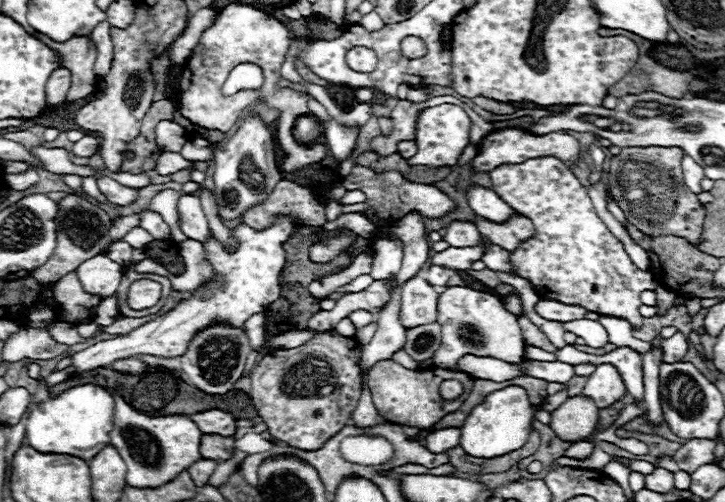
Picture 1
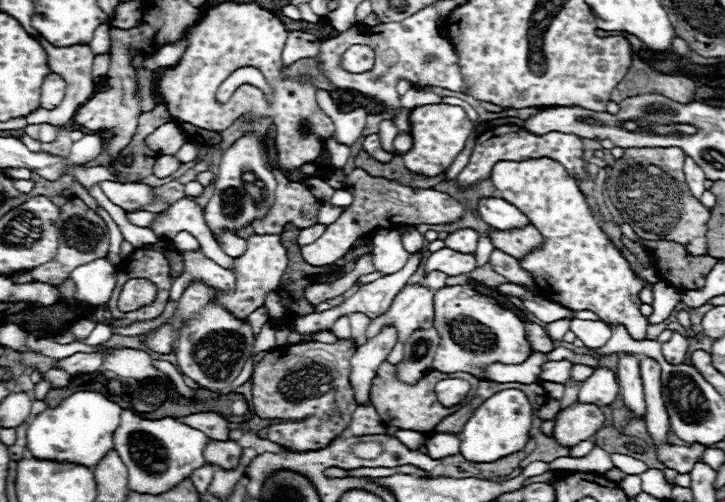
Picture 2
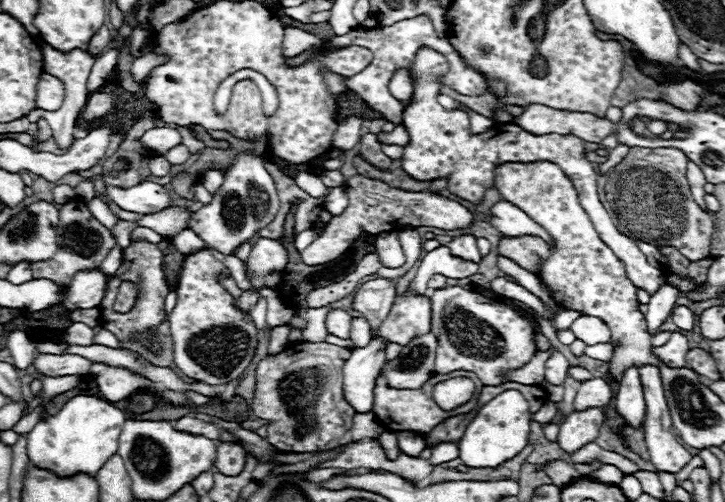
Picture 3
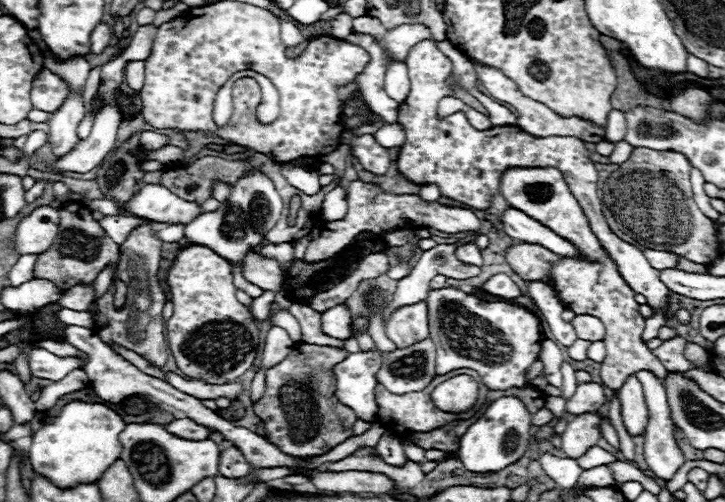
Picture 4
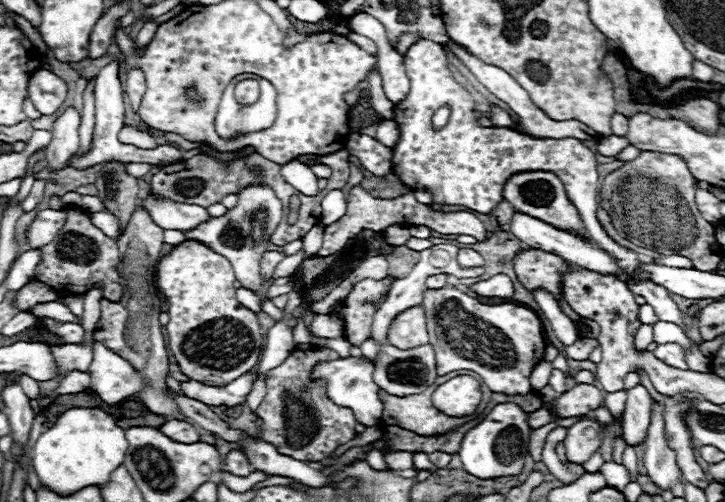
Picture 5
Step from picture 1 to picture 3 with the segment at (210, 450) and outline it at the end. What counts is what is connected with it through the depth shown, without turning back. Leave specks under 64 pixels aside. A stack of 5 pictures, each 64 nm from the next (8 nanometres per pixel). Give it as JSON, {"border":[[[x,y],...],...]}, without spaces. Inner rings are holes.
{"border":[[[228,442],[228,444],[218,444],[216,450],[216,470],[226,474],[226,476],[238,476],[244,470],[246,464],[246,452],[240,444]]]}

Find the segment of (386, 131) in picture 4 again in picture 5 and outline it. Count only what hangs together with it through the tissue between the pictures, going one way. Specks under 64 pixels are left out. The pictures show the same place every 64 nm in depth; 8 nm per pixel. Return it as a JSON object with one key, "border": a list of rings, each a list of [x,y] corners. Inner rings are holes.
{"border":[[[382,120],[376,132],[376,140],[380,140],[380,144],[388,144],[388,148],[392,148],[398,140],[398,128],[394,120]]]}

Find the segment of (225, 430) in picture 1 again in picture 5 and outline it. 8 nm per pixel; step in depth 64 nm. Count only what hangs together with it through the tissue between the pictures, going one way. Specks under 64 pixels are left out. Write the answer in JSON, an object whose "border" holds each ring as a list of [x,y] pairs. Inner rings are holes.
{"border":[[[168,420],[158,428],[164,436],[168,436],[170,440],[176,442],[184,442],[184,444],[192,444],[198,440],[198,430],[188,422],[188,420]]]}

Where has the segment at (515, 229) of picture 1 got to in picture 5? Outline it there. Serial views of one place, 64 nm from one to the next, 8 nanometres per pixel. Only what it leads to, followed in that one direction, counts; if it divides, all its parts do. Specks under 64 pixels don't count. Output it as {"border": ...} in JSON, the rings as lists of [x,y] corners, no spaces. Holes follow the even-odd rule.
{"border":[[[530,248],[530,250],[522,252],[520,256],[516,256],[512,262],[514,262],[514,270],[516,270],[518,280],[522,282],[522,286],[526,290],[530,290],[530,292],[548,290],[556,298],[556,302],[560,304],[562,312],[574,324],[580,322],[580,316],[574,310],[570,310],[568,302],[562,296],[562,276],[570,268],[570,264],[566,260],[562,260],[556,254]]]}

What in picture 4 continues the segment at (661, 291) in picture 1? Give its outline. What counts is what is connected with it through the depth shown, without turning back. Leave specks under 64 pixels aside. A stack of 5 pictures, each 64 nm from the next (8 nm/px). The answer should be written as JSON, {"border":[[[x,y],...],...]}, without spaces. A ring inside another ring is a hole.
{"border":[[[654,312],[654,316],[652,316],[652,318],[648,318],[648,320],[646,320],[646,324],[644,324],[642,340],[644,340],[644,342],[650,342],[652,338],[656,338],[656,336],[658,336],[658,328],[660,328],[660,326],[664,326],[664,324],[666,324],[666,318],[664,318],[662,314]]]}

